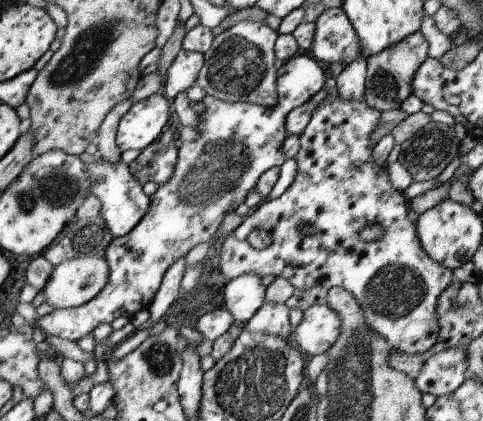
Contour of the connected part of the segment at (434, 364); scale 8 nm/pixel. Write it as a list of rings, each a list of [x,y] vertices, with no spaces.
[[[449,348],[424,359],[421,370],[413,378],[413,384],[423,394],[443,396],[463,382],[465,370],[467,370],[465,349]]]

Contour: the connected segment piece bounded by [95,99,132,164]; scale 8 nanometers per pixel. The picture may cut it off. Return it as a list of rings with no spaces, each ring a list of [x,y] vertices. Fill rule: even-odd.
[[[123,99],[123,102],[119,102],[107,112],[99,125],[95,145],[100,158],[105,162],[110,162],[111,164],[119,162],[121,152],[115,144],[114,136],[119,119],[129,110],[131,105],[131,100]]]

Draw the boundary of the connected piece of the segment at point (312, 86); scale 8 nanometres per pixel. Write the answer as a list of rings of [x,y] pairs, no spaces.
[[[309,54],[293,55],[277,68],[275,90],[277,102],[275,106],[266,107],[249,102],[225,102],[212,96],[205,95],[201,99],[204,110],[199,114],[199,124],[194,127],[197,139],[177,141],[177,156],[171,175],[150,194],[149,208],[139,221],[139,224],[119,238],[111,239],[104,249],[102,257],[107,263],[109,274],[105,286],[97,294],[81,306],[75,308],[57,309],[37,317],[36,326],[44,335],[59,336],[77,342],[81,336],[87,336],[101,322],[110,324],[119,316],[130,319],[135,312],[149,309],[156,290],[159,288],[163,274],[168,266],[199,242],[212,242],[217,226],[224,216],[244,203],[245,197],[255,188],[257,179],[271,167],[280,167],[284,161],[282,150],[285,132],[285,117],[295,107],[307,102],[311,96],[321,90],[325,82],[323,70]]]

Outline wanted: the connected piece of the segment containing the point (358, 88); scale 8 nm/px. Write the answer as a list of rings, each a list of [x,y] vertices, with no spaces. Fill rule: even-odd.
[[[359,58],[346,64],[339,75],[334,78],[338,97],[343,100],[363,101],[365,77],[366,59]]]

